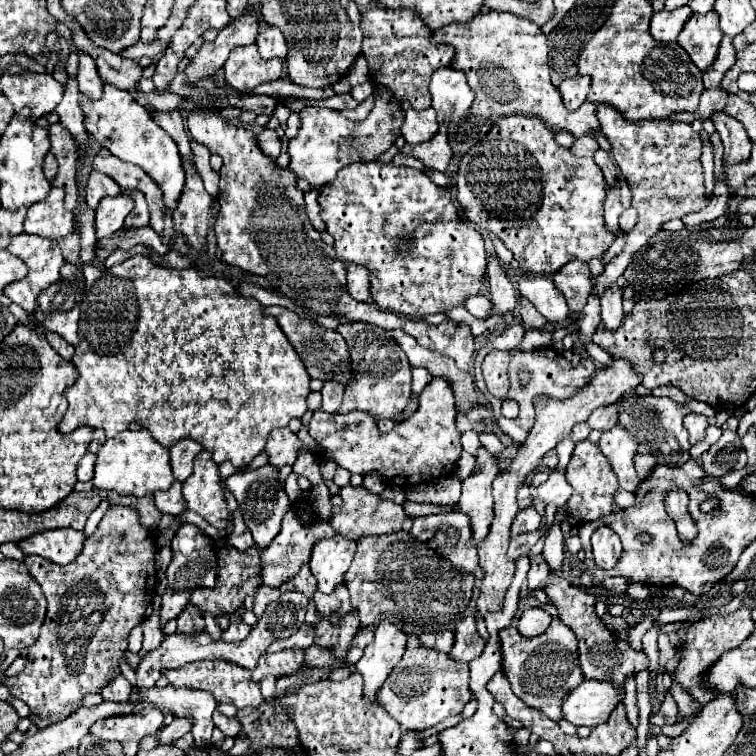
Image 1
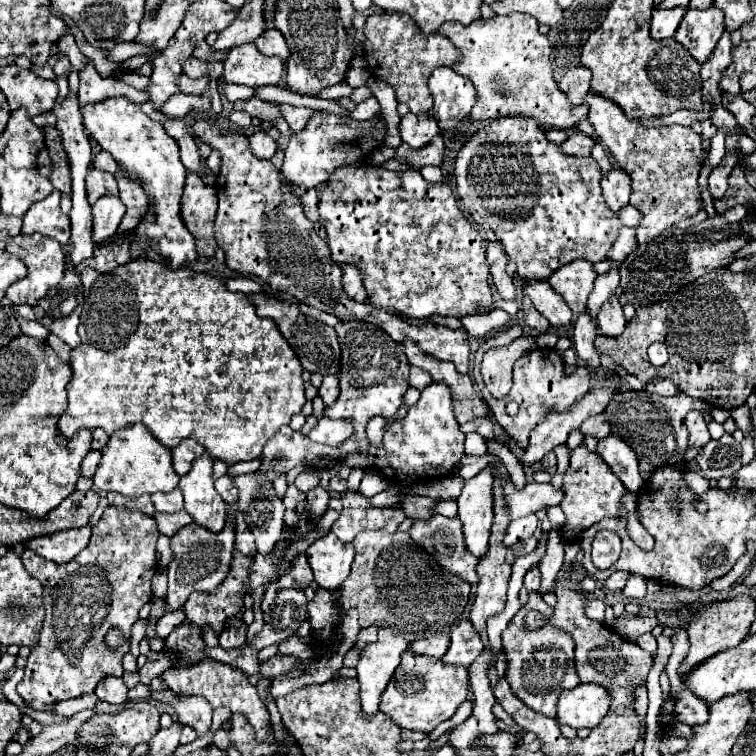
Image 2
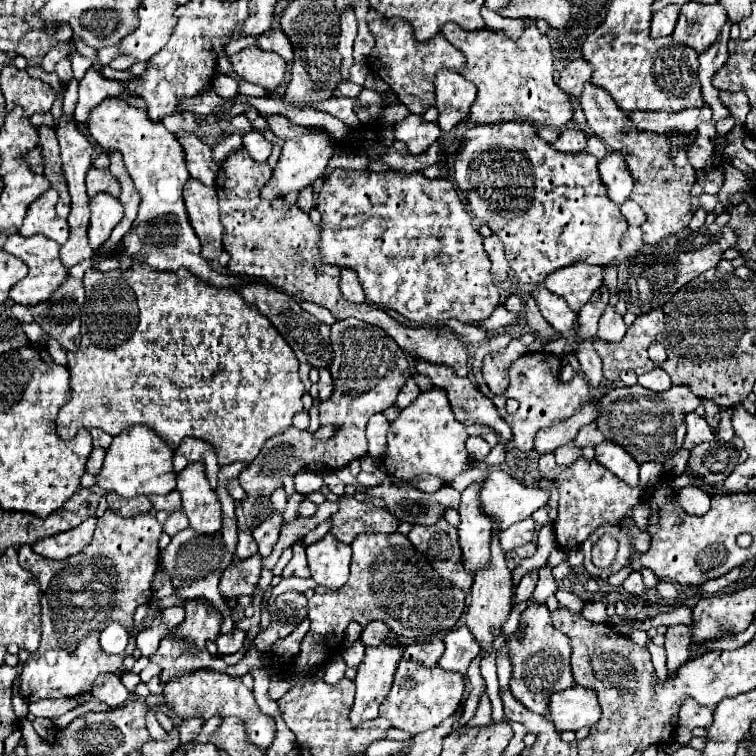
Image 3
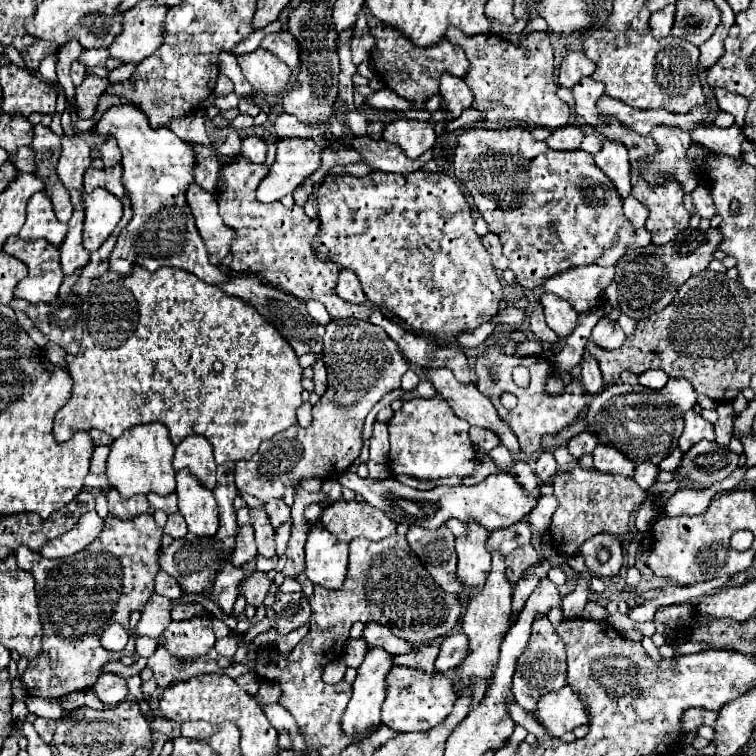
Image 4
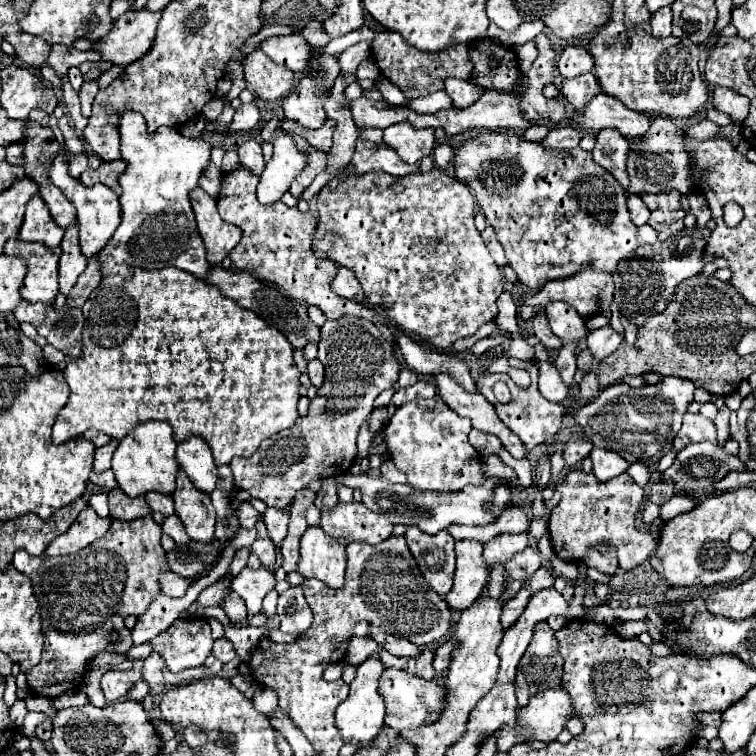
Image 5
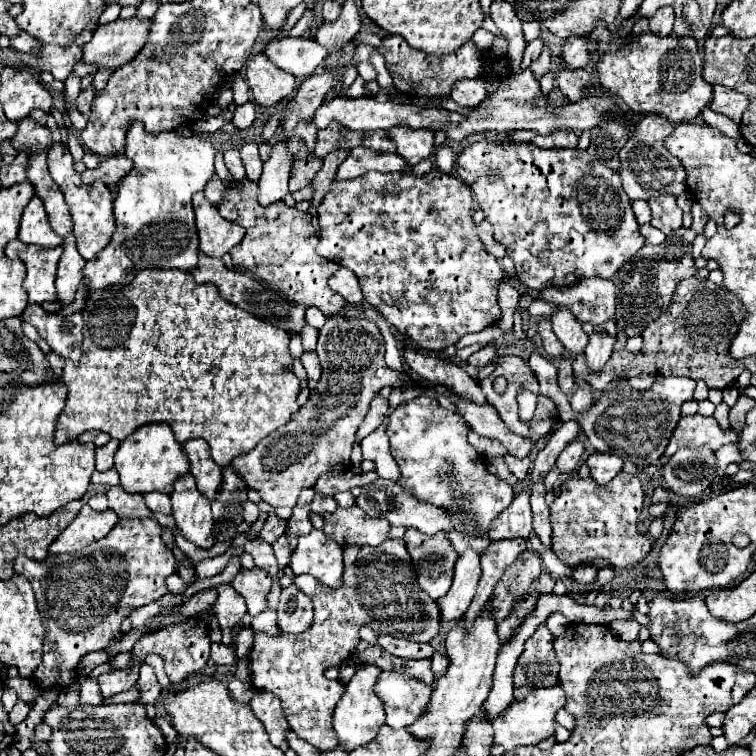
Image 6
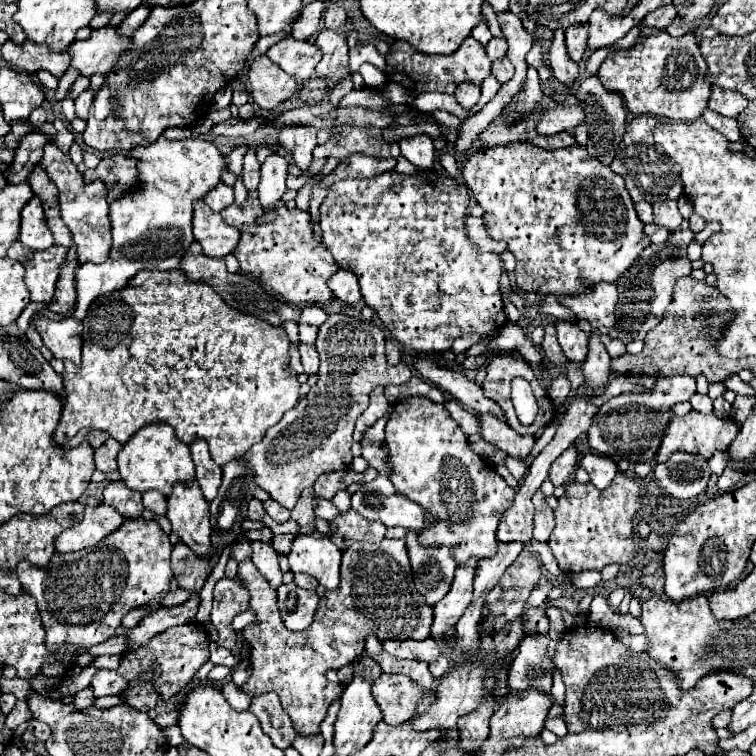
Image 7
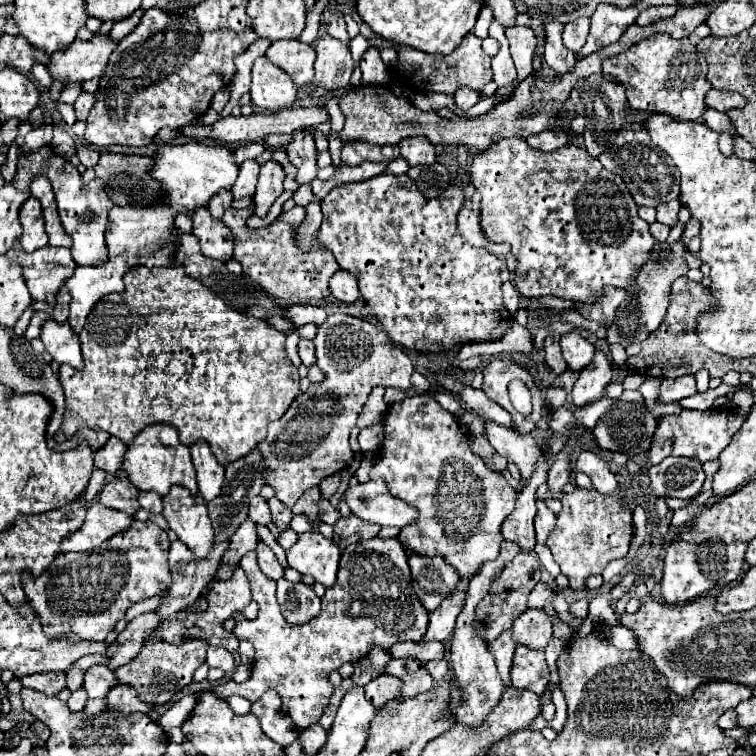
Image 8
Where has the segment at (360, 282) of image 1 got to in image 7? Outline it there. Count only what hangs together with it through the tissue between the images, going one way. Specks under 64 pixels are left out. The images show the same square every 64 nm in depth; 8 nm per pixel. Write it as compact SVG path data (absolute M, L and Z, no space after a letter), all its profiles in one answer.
M338 270L330 280L328 280L328 286L330 290L334 292L336 298L340 298L342 302L346 304L356 304L362 300L362 294L360 294L360 286L358 286L358 280L352 272L348 270Z

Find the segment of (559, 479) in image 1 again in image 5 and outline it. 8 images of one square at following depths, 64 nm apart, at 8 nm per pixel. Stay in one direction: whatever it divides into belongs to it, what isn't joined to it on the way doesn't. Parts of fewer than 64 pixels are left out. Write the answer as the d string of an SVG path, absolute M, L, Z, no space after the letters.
M362 474L358 480L358 488L362 490L362 504L372 508L372 512L380 512L392 520L392 524L406 524L406 526L418 526L420 530L428 534L436 534L440 530L446 530L450 524L470 524L470 526L486 526L496 522L496 514L490 512L488 504L494 498L494 490L498 486L512 488L506 478L486 478L486 482L478 486L464 486L460 492L422 492L408 484L392 484L386 478L372 478L368 474Z

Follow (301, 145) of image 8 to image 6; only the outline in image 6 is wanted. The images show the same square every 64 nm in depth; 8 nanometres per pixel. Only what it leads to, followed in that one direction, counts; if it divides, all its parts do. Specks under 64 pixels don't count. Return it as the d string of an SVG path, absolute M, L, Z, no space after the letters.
M318 68L314 74L302 80L284 112L284 136L304 138L306 146L314 150L318 126L312 122L318 106L324 102L326 92L334 86L334 72Z

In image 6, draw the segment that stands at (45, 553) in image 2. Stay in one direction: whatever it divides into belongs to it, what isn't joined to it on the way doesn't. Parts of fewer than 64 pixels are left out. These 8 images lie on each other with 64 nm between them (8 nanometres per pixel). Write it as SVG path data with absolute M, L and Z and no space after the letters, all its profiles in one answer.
M82 506L82 510L70 522L70 526L50 544L50 552L52 554L78 552L88 544L104 538L114 528L116 522L118 516L112 510L96 512L90 506Z

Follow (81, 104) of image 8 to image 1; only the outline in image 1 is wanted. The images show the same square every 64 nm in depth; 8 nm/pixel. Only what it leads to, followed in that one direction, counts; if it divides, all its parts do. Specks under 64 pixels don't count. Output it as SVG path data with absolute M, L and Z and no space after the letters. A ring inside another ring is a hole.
M80 54L80 64L78 64L76 78L78 78L78 84L80 84L80 92L84 96L90 96L90 98L100 96L104 82L98 76L98 70L96 70L96 64L94 64L92 56ZM164 92L164 94L136 94L134 96L140 104L152 104L156 110L174 110L180 106L180 98L176 94Z

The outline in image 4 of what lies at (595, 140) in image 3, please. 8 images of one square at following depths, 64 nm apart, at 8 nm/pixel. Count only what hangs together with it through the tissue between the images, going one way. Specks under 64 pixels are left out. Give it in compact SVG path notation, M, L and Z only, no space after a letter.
M586 130L584 142L582 142L582 150L588 152L588 154L596 154L596 152L600 152L600 148L602 148L602 138L604 138L604 136L600 136L600 132Z

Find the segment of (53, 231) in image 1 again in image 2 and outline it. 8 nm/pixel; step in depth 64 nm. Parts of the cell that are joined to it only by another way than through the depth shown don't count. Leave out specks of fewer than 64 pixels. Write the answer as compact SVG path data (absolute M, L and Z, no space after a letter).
M54 190L46 200L32 204L32 208L24 214L24 234L40 232L42 236L54 238L60 244L68 244L70 240L70 220L68 214L60 210L60 192Z

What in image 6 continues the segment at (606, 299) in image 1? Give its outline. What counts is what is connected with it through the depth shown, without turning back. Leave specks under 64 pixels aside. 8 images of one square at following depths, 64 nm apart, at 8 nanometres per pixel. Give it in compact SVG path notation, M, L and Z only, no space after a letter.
M594 332L590 334L590 342L584 350L586 354L586 362L592 368L592 372L598 372L610 358L612 350L616 344L616 336L608 334L608 332Z

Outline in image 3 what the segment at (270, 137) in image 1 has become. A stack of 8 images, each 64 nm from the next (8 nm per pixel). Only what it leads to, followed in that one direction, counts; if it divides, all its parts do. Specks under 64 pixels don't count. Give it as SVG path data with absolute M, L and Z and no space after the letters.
M252 130L252 132L248 132L244 136L244 148L248 150L248 154L256 162L266 162L268 156L270 156L270 152L272 152L272 144L264 138L262 132L256 132L256 130Z

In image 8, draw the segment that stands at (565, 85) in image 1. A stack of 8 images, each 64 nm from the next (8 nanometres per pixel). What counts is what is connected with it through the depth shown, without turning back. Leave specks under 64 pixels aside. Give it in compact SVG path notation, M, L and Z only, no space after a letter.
M580 18L576 22L566 24L566 28L564 28L564 44L566 44L566 48L570 48L574 54L580 52L580 48L586 42L588 28L590 28L590 20L588 18Z

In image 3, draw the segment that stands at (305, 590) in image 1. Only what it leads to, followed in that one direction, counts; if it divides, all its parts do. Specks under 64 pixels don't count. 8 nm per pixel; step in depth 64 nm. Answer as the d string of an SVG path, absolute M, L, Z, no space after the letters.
M296 542L292 548L294 548L294 556L292 556L290 564L284 568L284 572L282 572L282 578L288 578L288 576L310 578L310 568L308 568L308 562L306 562L304 546L302 546L300 542Z

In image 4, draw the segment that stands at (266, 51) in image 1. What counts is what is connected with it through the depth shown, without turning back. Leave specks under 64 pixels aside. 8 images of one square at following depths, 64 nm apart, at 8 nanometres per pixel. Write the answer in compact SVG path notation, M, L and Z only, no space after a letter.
M276 32L276 34L268 34L264 36L264 40L260 42L260 46L272 54L276 54L282 62L286 62L290 68L296 68L296 64L300 64L300 52L298 52L298 44L296 40L292 40L292 36L288 32Z

